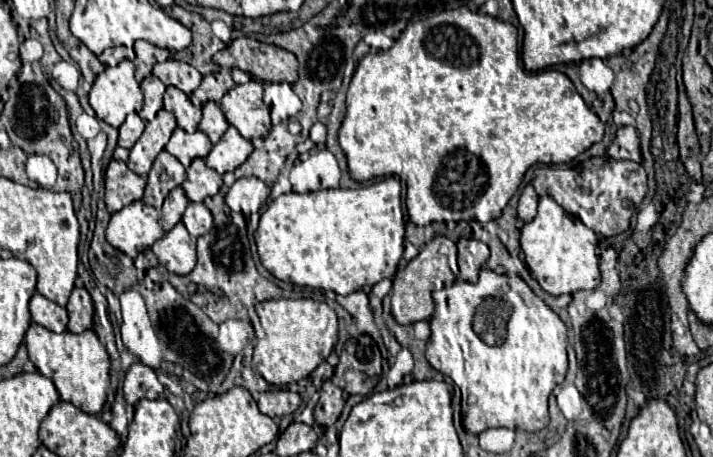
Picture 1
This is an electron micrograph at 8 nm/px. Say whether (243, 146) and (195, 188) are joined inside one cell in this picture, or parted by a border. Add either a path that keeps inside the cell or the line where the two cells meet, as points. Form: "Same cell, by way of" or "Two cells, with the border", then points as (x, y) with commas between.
Two cells, with the border (204, 159), (208, 167), (215, 169), (222, 176)

